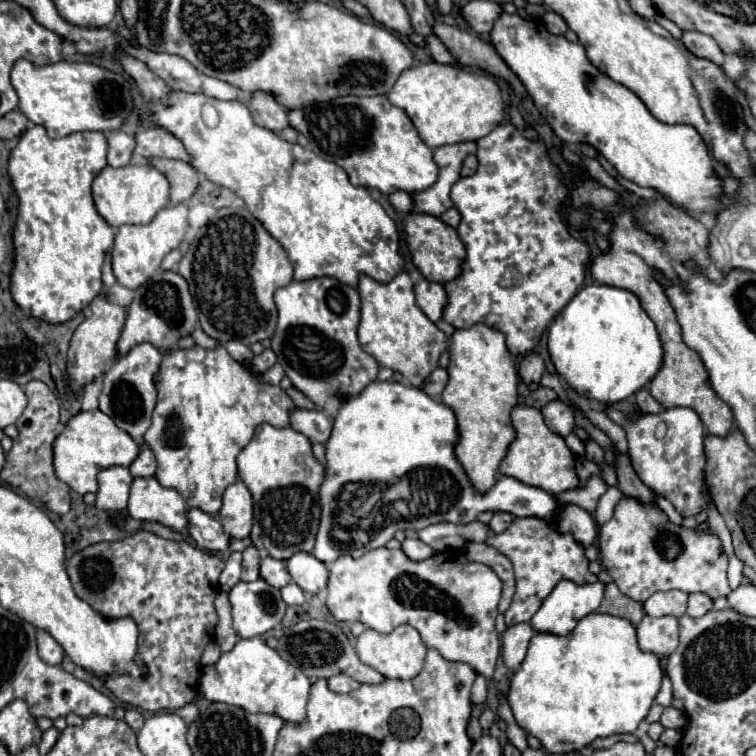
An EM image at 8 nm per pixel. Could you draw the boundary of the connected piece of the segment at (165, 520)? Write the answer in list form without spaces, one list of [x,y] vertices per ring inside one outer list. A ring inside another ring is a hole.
[[[135,478],[129,496],[129,514],[135,520],[159,522],[175,532],[187,530],[187,502],[171,488],[163,488],[155,478]]]

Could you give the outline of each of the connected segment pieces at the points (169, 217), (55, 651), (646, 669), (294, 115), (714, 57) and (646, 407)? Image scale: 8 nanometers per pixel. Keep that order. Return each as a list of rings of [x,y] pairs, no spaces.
[[[167,206],[163,208],[151,224],[145,226],[121,226],[115,236],[115,244],[111,248],[111,264],[113,274],[119,284],[127,288],[139,288],[147,282],[161,266],[161,260],[173,250],[179,248],[183,236],[187,232],[187,206]]]
[[[37,630],[37,648],[39,648],[39,656],[47,662],[47,664],[61,664],[63,660],[63,648],[55,642],[55,638],[45,632],[45,630]]]
[[[591,612],[581,618],[567,636],[535,634],[529,642],[527,658],[511,678],[507,702],[519,728],[535,736],[549,754],[579,752],[595,738],[635,732],[647,716],[653,698],[661,686],[661,664],[651,652],[641,652],[635,638],[635,626],[625,618]]]
[[[343,96],[343,98],[335,98],[331,102],[325,102],[325,104],[313,104],[313,106],[303,108],[303,110],[291,110],[289,112],[289,124],[297,132],[307,136],[309,148],[317,156],[331,160],[337,166],[341,166],[349,174],[353,186],[377,188],[381,194],[393,194],[397,190],[411,194],[411,192],[427,190],[437,180],[439,168],[433,160],[431,148],[419,138],[409,116],[401,108],[393,106],[387,100],[387,96],[369,96],[369,98]]]
[[[683,32],[681,42],[687,46],[687,50],[691,50],[691,54],[695,54],[697,58],[707,58],[711,62],[715,62],[717,66],[723,66],[723,58],[725,54],[721,52],[721,48],[717,46],[717,42],[701,32]]]
[[[639,390],[637,392],[637,406],[641,408],[641,412],[645,414],[659,414],[663,410],[663,406],[647,392],[647,390]]]

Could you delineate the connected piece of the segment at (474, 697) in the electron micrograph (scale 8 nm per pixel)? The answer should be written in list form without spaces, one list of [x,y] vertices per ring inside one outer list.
[[[477,674],[475,682],[473,682],[473,690],[471,690],[471,702],[473,704],[483,704],[485,702],[485,678]]]

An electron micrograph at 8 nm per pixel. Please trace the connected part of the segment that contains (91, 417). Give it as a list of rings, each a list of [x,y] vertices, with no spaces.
[[[101,410],[79,412],[67,422],[63,434],[59,434],[55,440],[55,472],[59,480],[63,480],[71,490],[79,494],[97,492],[97,474],[101,470],[111,466],[131,466],[139,452],[141,448],[137,446],[137,442],[127,432],[117,428],[115,422],[107,418],[107,414],[103,414]]]

